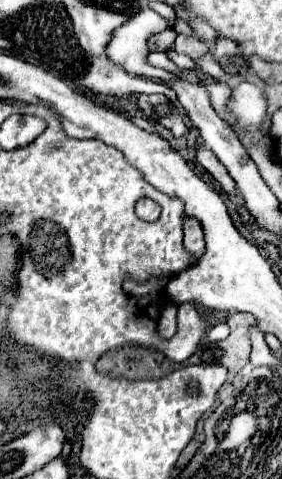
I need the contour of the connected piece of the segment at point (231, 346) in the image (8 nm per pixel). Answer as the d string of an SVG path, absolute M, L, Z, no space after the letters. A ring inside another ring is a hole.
M231 313L227 317L227 325L231 327L231 333L225 341L219 341L215 345L207 345L203 349L203 361L215 361L229 371L229 379L233 379L239 369L249 361L251 353L251 339L249 329L253 327L255 319L247 313Z

